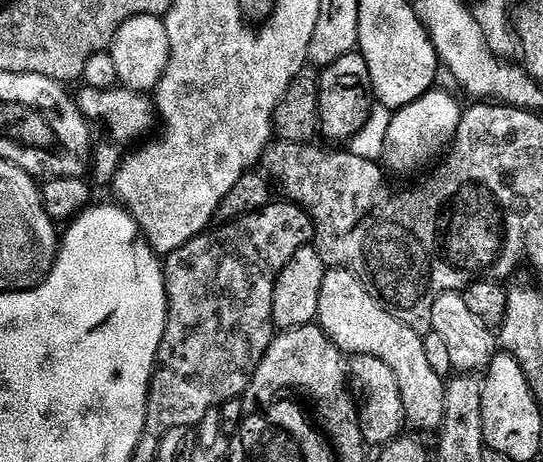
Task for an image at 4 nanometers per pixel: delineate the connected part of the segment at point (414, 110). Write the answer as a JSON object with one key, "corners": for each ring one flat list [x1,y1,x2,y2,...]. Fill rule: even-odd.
{"corners":[[429,89,415,102,392,115,381,159,389,172,413,172,427,165,435,156,440,157,457,135,462,105,459,106,449,93,439,89]]}

